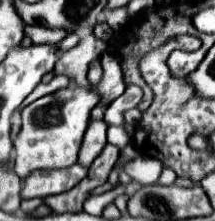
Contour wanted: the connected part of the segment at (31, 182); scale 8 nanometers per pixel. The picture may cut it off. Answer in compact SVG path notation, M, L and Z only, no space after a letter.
M75 163L67 169L57 169L57 171L35 171L23 181L21 197L23 199L33 199L33 197L49 197L57 193L65 193L73 189L83 177L87 175L87 167Z

